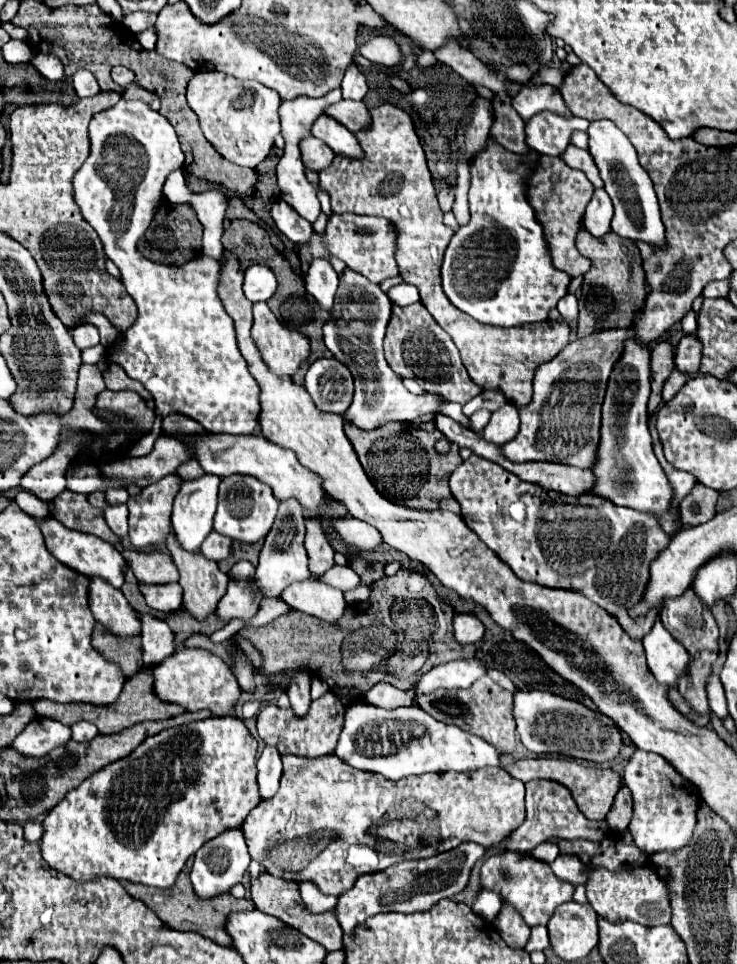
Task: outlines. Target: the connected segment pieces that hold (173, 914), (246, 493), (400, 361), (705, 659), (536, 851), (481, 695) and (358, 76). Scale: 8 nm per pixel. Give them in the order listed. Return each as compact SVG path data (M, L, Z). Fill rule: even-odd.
M179 880L173 884L173 888L167 890L157 890L157 888L149 888L149 886L133 886L133 882L121 882L123 888L137 900L141 900L145 906L149 906L169 928L173 930L193 930L221 946L231 946L229 934L225 932L225 918L231 912L239 912L239 910L253 910L253 902L249 898L235 898L231 894L221 894L217 898L197 898L191 890L191 882L189 880Z
M245 474L225 476L219 484L219 506L215 512L215 530L231 540L239 540L247 544L259 542L271 530L277 514L277 506L279 502L275 500L271 488L259 482L257 478Z
M421 302L405 308L393 306L393 314L385 334L385 358L395 374L415 380L425 392L433 396L441 396L457 404L467 404L481 392L481 388L471 382L459 358L459 350L449 334L431 318Z
M691 588L691 590L685 590L681 598L673 598L673 602L665 602L665 606L661 606L659 610L659 618L663 626L671 632L671 636L677 642L681 642L685 650L689 650L689 656L691 656L689 674L685 674L685 678L681 678L681 682L677 684L679 692L685 696L685 700L697 714L711 714L707 694L705 694L705 682L711 674L711 664L717 658L717 638L719 638L717 622L711 614L711 608L697 602L697 596L693 594L693 588Z
M541 842L539 846L535 846L533 850L529 850L529 852L525 852L527 856L531 856L531 858L537 858L537 860L541 860L541 862L545 862L545 864L551 864L557 856L559 856L559 848L557 848L557 844L553 844L553 842Z
M489 676L479 678L469 688L463 688L463 690L453 688L453 690L433 690L433 694L419 694L417 700L419 700L419 708L423 708L435 720L445 724L455 724L465 732L481 736L483 740L493 744L499 752L511 752L515 748L517 732L515 732L515 720L511 714L513 694L503 690Z
M355 64L347 68L341 90L343 90L345 100L363 100L365 98L367 82L365 82L365 76L359 72L359 68Z

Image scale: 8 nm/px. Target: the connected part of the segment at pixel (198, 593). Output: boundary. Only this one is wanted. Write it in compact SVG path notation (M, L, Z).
M173 532L169 534L165 546L169 548L171 552L171 558L175 562L175 566L179 568L179 584L183 588L183 608L193 614L197 620L203 620L207 618L211 612L215 612L219 600L221 600L221 594L225 594L225 586L229 582L229 576L223 574L219 568L217 568L217 562L205 558L201 552L199 554L191 554L187 550L181 550L181 544L177 542L177 538L173 538Z

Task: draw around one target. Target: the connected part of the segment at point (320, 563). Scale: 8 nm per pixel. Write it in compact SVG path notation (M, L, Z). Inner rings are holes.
M311 514L305 524L305 548L307 556L309 556L309 572L313 576L323 576L335 564L333 562L335 550L331 548L327 534L325 534L321 522L317 522L317 518L319 516Z

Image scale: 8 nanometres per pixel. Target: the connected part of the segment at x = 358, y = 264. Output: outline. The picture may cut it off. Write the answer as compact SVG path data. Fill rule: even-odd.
M333 214L331 220L327 222L325 236L313 234L311 244L301 248L299 256L301 256L301 260L309 262L311 256L329 258L329 254L333 254L333 256L341 258L355 272L359 272L365 278L369 278L371 282L379 284L385 278L393 278L399 274L399 268L395 262L395 248L397 248L395 242L397 242L397 230L385 218L357 216L357 214Z

